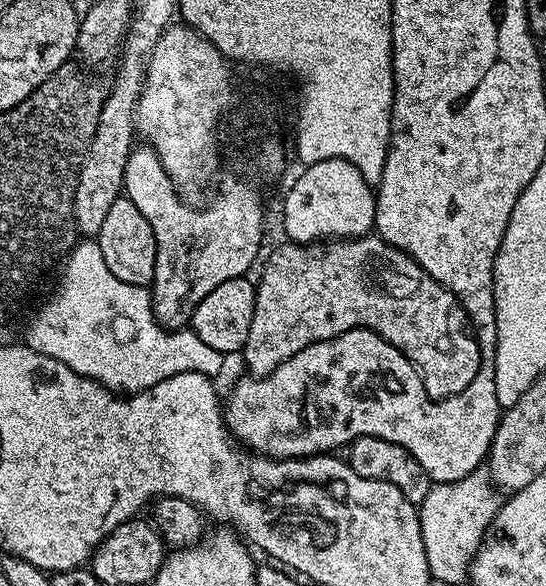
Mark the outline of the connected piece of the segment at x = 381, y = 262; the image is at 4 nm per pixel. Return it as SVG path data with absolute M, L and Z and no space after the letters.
M370 233L368 235L360 235L357 239L338 239L336 241L318 241L316 243L310 243L308 245L303 243L294 243L292 241L285 241L282 247L277 247L269 255L269 260L265 263L265 268L261 271L261 280L256 280L255 286L257 288L257 300L255 301L255 313L251 317L251 333L247 333L247 341L243 348L243 356L245 355L245 367L250 376L260 377L262 375L270 375L276 367L283 361L289 360L291 357L295 357L305 347L312 347L320 339L334 339L337 335L342 335L348 331L355 331L358 329L364 329L366 331L373 331L379 337L383 337L391 345L395 345L400 351L404 352L405 356L412 361L418 371L422 369L429 369L429 371L441 371L445 369L445 373L426 373L423 377L437 377L445 375L445 389L431 389L429 393L435 393L435 401L447 399L451 395L457 395L463 389L467 389L467 385L471 385L469 379L469 367L473 367L473 363L465 363L465 359L459 359L459 361L453 360L451 353L445 353L447 359L445 359L445 367L435 367L435 365L441 365L441 347L433 347L439 343L439 325L447 323L447 313L449 313L449 307L452 306L453 294L450 293L448 286L439 281L435 281L435 277L431 277L426 273L406 251L401 251L397 247L393 247L387 241L383 241L381 236L376 233Z

